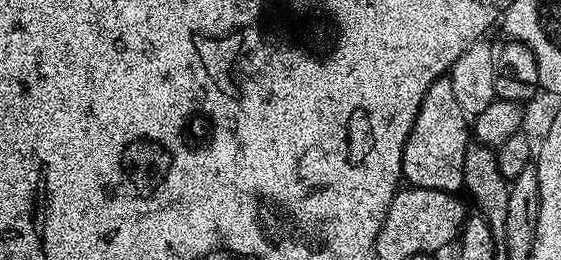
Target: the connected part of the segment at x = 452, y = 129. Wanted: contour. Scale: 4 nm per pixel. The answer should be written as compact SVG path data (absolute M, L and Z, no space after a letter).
M447 77L436 79L427 89L419 105L419 113L411 125L411 133L403 145L401 174L404 182L411 187L439 189L440 191L460 192L465 186L463 181L463 153L471 142L471 123L459 109L455 101L455 89Z

